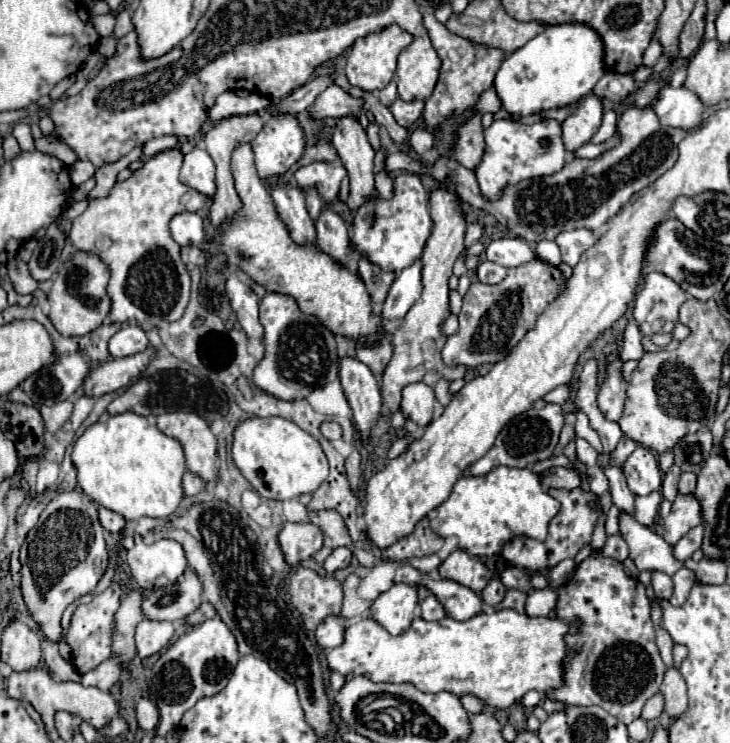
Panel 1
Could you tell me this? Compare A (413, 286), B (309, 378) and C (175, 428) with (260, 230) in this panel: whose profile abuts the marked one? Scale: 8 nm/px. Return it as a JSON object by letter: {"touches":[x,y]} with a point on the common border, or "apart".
{"A":{"touches":[382,317]},"B":{"touches":[302,312]},"C":"apart"}

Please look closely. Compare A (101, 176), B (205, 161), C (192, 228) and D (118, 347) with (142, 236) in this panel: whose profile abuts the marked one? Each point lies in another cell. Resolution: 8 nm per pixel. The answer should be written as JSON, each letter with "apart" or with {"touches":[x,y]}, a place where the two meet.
{"A":{"touches":[106,195]},"B":{"touches":[189,186]},"C":{"touches":[172,219]},"D":{"touches":[136,324]}}

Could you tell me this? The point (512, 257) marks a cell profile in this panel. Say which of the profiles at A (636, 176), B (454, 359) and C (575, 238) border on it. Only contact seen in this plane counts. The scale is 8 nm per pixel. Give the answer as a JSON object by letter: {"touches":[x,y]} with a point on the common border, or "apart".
{"A":{"touches":[522,238]},"B":{"touches":[521,263]},"C":"apart"}

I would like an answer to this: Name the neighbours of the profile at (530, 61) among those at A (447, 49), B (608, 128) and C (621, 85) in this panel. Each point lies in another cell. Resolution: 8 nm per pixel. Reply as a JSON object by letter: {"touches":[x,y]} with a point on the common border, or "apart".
{"A":{"touches":[497,71]},"B":"apart","C":{"touches":[597,82]}}

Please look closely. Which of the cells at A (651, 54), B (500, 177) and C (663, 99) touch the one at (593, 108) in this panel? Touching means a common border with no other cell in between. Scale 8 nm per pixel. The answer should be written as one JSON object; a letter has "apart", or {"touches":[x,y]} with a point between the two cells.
{"A":"apart","B":{"touches":[562,140]},"C":"apart"}

